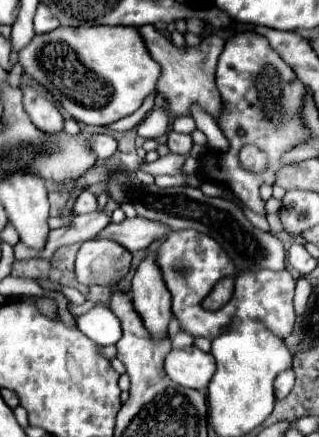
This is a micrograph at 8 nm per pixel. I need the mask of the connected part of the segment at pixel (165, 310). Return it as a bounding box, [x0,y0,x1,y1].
[131,254,171,336]

